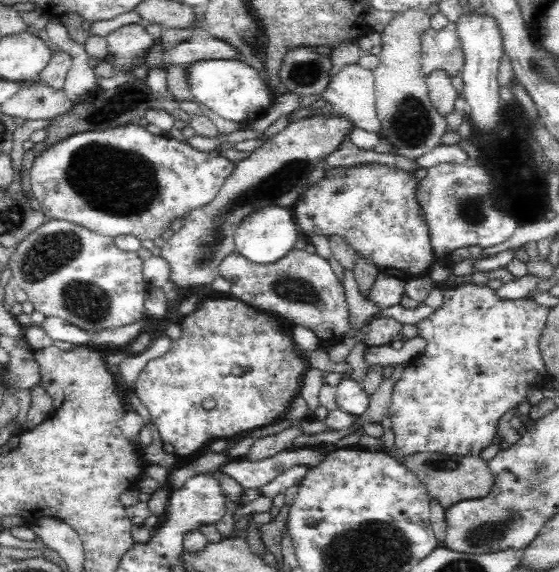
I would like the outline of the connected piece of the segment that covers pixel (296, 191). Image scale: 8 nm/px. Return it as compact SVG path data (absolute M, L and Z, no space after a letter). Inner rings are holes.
M341 114L332 116L312 116L294 120L283 131L278 132L266 142L256 148L249 158L237 163L233 174L221 185L215 198L203 206L190 210L183 216L183 223L179 232L166 240L161 250L161 256L171 266L171 283L179 288L193 286L205 286L212 284L215 276L219 276L219 267L224 259L236 250L234 245L234 234L245 216L259 212L269 206L280 206L281 208L293 207L306 192L308 187L307 178L311 170L317 168L321 160L325 160L329 153L332 153L343 137L353 131L353 125Z

